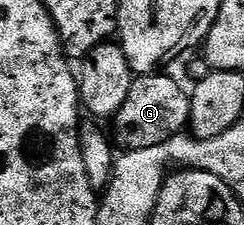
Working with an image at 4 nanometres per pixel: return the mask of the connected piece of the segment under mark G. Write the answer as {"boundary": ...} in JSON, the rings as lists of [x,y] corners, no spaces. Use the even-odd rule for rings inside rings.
{"boundary":[[[166,72],[135,77],[134,83],[130,85],[128,100],[120,104],[113,116],[113,141],[123,151],[156,148],[156,144],[164,144],[164,140],[183,133],[189,127],[191,101],[188,90],[185,90],[176,79],[169,78]]]}

